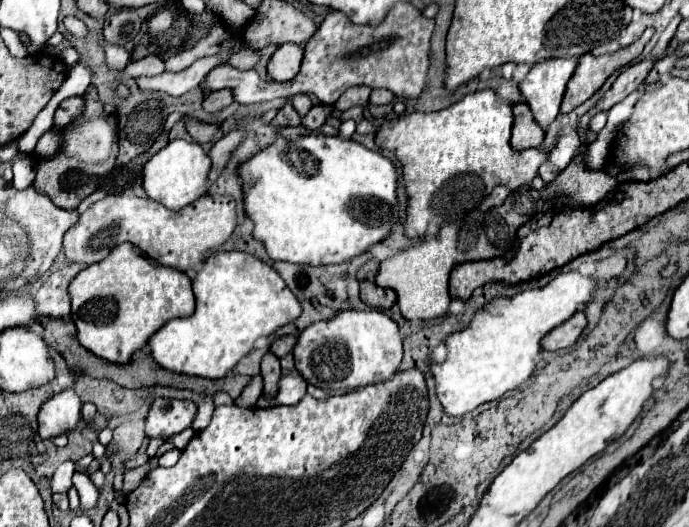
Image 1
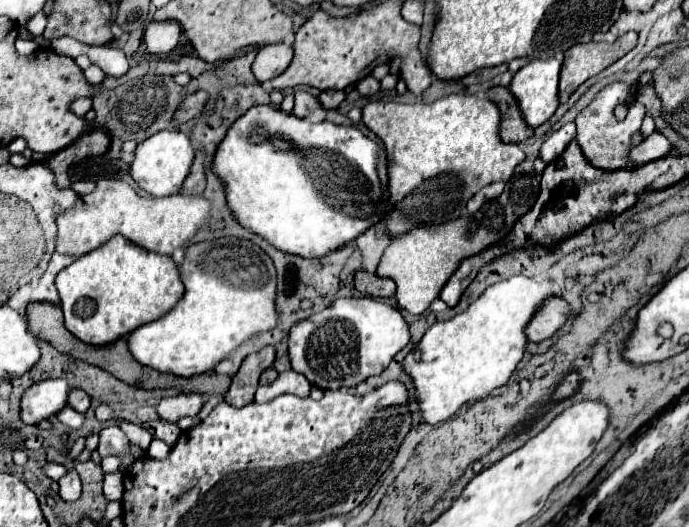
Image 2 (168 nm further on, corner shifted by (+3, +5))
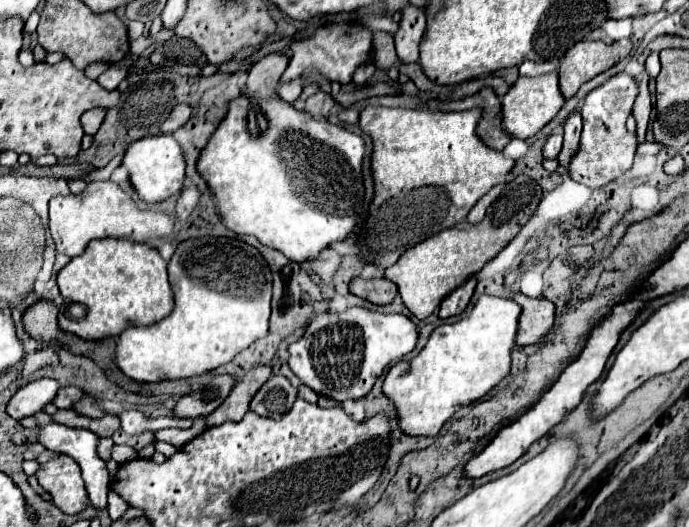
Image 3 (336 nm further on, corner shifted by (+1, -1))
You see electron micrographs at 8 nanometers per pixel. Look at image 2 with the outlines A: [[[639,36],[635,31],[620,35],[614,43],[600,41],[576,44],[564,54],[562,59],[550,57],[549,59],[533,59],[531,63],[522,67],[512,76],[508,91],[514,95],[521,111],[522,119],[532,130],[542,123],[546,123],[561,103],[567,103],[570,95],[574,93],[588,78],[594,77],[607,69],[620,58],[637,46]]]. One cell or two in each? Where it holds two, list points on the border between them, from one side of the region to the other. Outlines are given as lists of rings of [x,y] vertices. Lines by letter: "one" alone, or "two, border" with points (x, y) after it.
A: two, border (562, 59), (558, 73), (558, 100), (560, 102)

